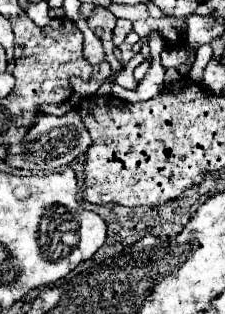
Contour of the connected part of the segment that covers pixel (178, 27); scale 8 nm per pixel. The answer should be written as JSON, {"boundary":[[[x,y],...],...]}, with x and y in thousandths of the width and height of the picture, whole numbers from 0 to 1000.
{"boundary":[[[653,57],[591,70],[591,102],[609,102],[618,115],[662,115],[698,102],[742,127],[742,140],[787,140],[796,127],[813,127],[822,96],[822,57]]]}

